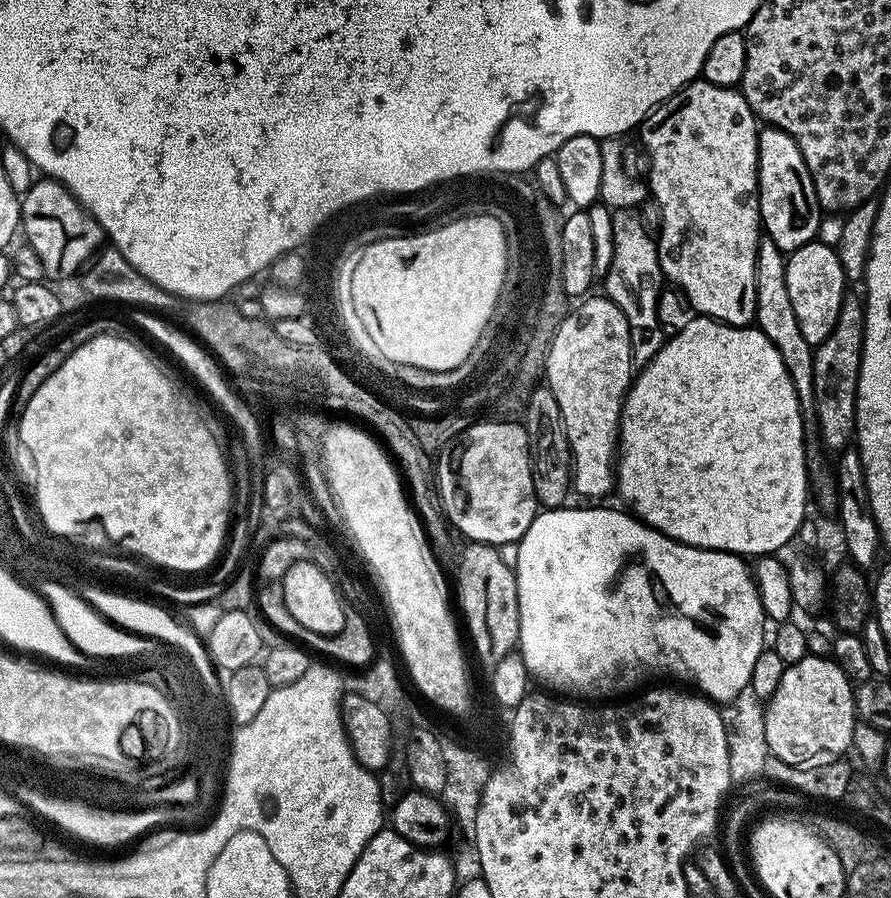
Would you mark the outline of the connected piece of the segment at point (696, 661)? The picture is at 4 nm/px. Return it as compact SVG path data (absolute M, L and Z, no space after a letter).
M565 506L562 508L550 508L547 510L537 511L534 522L530 522L530 530L526 530L526 534L519 540L520 549L518 550L518 562L514 566L516 574L516 589L518 590L518 610L520 611L520 642L518 645L518 655L524 659L524 664L528 668L528 675L533 681L536 680L537 685L543 686L545 689L551 690L553 693L559 694L564 698L579 698L584 702L600 702L605 698L612 698L615 692L628 692L631 688L636 688L640 684L640 680L647 678L651 672L676 672L681 668L684 672L689 672L696 679L695 687L701 693L704 693L714 702L727 700L732 702L736 696L743 693L745 689L751 685L752 675L754 674L754 662L758 662L758 654L765 651L766 636L764 640L764 624L766 625L766 617L764 615L764 607L760 601L760 592L756 589L753 575L744 566L745 561L741 557L731 552L714 552L710 548L692 548L689 544L680 544L677 540L671 540L668 536L657 532L655 528L648 527L643 520L635 515L629 514L627 511L619 512L616 508L572 508L573 506Z

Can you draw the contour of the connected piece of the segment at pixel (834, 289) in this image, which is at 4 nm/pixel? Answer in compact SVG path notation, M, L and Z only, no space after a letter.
M813 242L790 253L786 260L786 290L794 305L794 318L802 329L802 338L818 345L834 330L846 295L846 277L839 251L828 244Z

